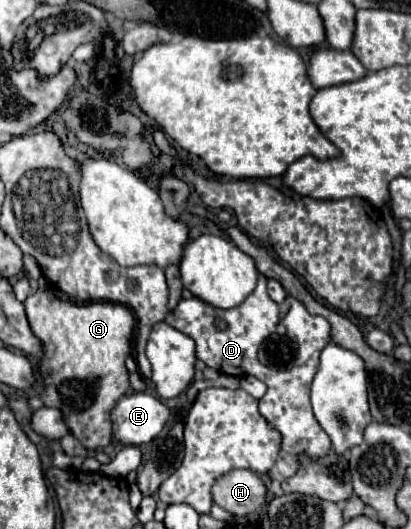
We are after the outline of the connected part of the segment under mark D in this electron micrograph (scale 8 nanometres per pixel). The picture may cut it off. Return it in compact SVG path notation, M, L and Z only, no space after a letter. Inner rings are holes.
M259 274L255 290L239 306L231 310L221 310L201 302L199 298L189 298L189 300L181 300L179 306L167 314L165 322L195 340L197 358L203 360L209 368L215 368L217 372L231 374L231 376L249 374L267 384L267 394L259 400L259 412L281 434L281 450L273 468L267 472L269 480L281 482L293 476L297 472L297 456L301 452L305 452L311 458L319 458L331 450L331 440L315 420L309 402L309 388L315 370L319 366L319 352L323 350L325 344L331 342L329 336L331 326L325 318L311 316L305 310L305 306L291 296L287 296L283 304L275 304L267 294L267 278ZM215 320L223 320L225 328L219 328ZM273 332L285 334L297 344L295 368L289 372L271 370L263 366L257 358L257 350L261 342Z

